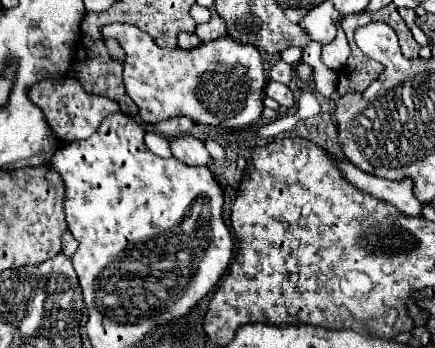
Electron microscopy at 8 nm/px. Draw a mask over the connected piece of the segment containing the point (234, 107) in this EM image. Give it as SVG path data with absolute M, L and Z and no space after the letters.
M111 23L101 29L103 37L115 37L123 47L125 59L125 89L133 103L139 107L139 115L147 123L159 123L171 117L189 115L195 123L209 123L219 125L229 131L239 131L261 117L263 111L263 87L265 87L265 73L261 55L253 45L241 45L231 37L221 37L209 43L199 45L197 49L161 49L155 41L139 31L135 25L129 23Z

